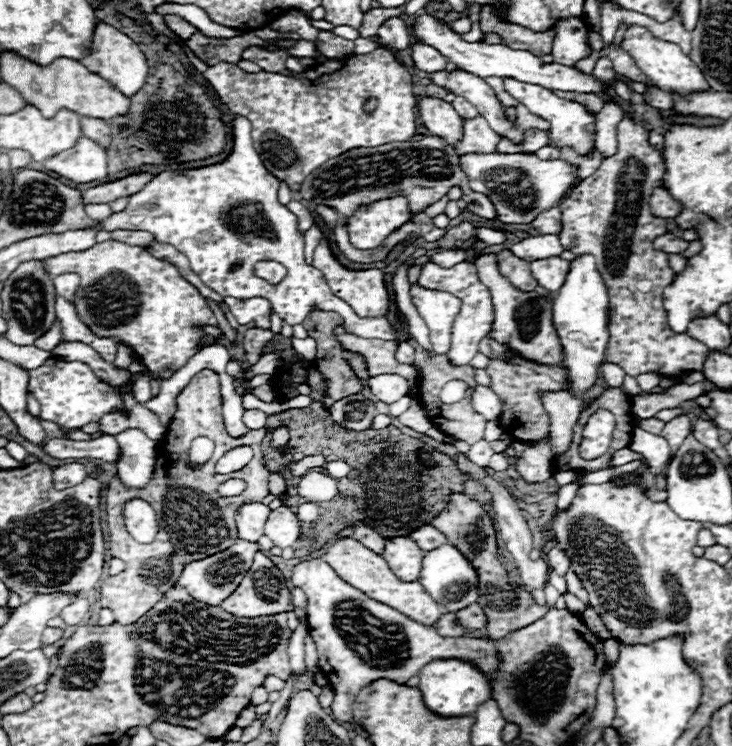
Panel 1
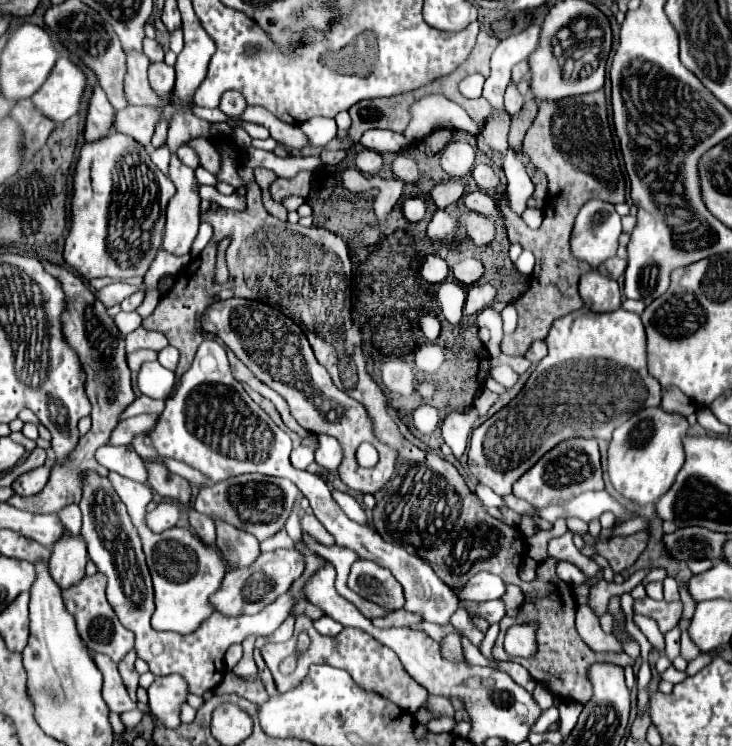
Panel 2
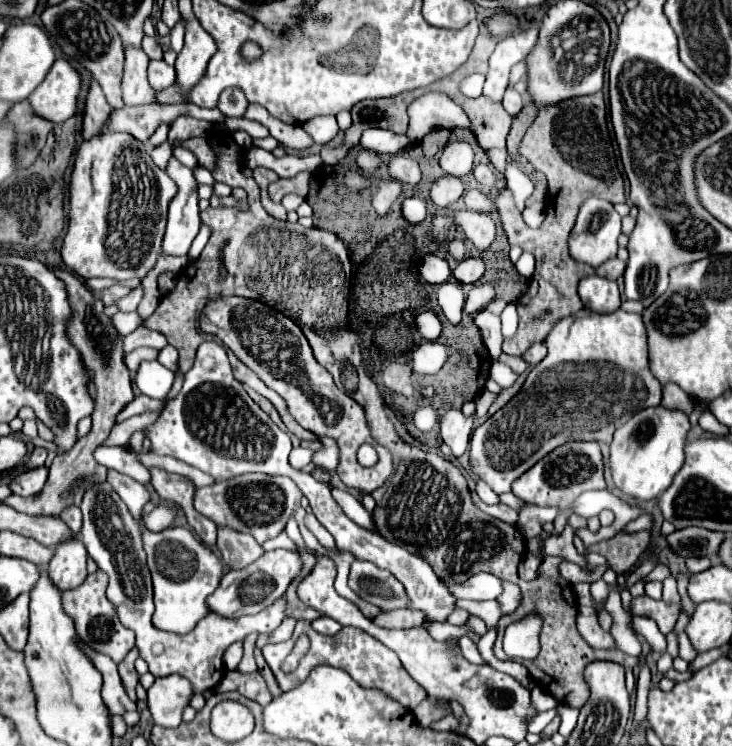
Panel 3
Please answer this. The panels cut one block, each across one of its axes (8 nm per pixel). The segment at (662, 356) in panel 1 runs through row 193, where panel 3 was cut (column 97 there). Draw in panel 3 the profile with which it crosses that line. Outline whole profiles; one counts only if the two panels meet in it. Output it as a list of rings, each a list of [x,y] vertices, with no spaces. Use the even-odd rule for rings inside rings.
[[[98,570],[98,572],[90,574],[78,588],[62,592],[62,604],[64,604],[64,610],[74,618],[80,640],[88,648],[110,656],[118,664],[134,648],[134,632],[120,624],[120,620],[114,612],[114,606],[106,598],[106,584],[108,584],[106,574]]]

